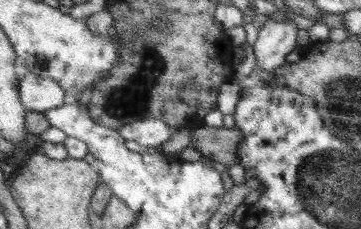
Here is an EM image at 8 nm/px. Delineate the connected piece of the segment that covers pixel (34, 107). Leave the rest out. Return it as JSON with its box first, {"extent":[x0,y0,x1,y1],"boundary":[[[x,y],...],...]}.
{"extent":[20,72,69,113],"boundary":[[[29,72],[21,78],[20,99],[30,112],[41,113],[69,102],[67,92],[55,79]]]}

